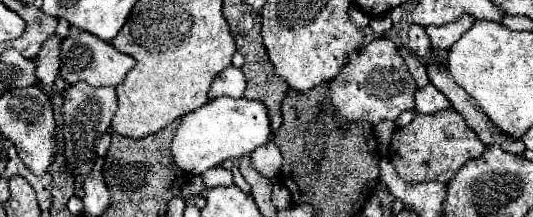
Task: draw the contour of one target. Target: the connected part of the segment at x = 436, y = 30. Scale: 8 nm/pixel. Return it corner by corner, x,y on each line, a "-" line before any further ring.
462,16
460,20
446,24
446,26
428,26
426,32
430,36
432,42
432,50
448,50
454,42
460,40
460,36
470,30
472,26
472,18
470,16

